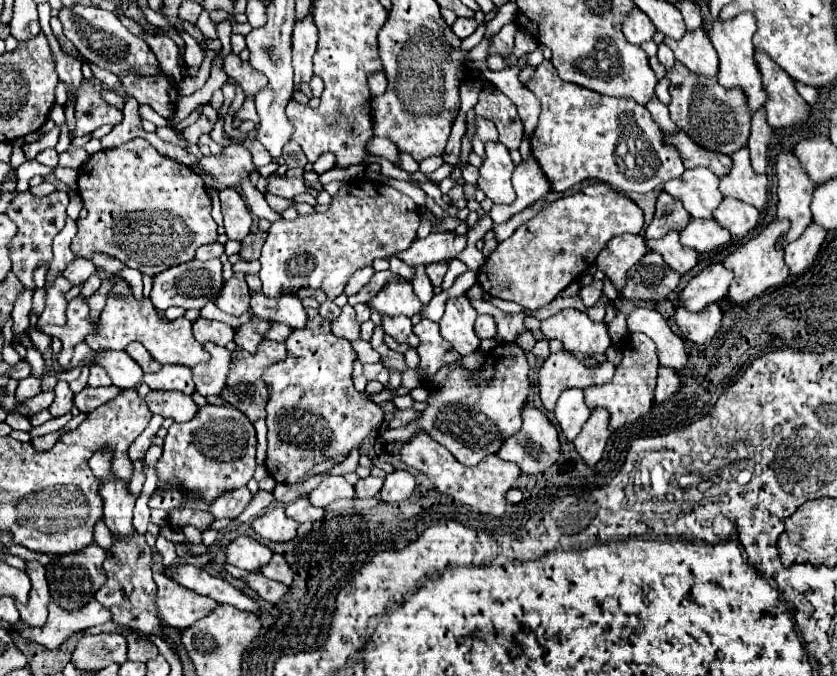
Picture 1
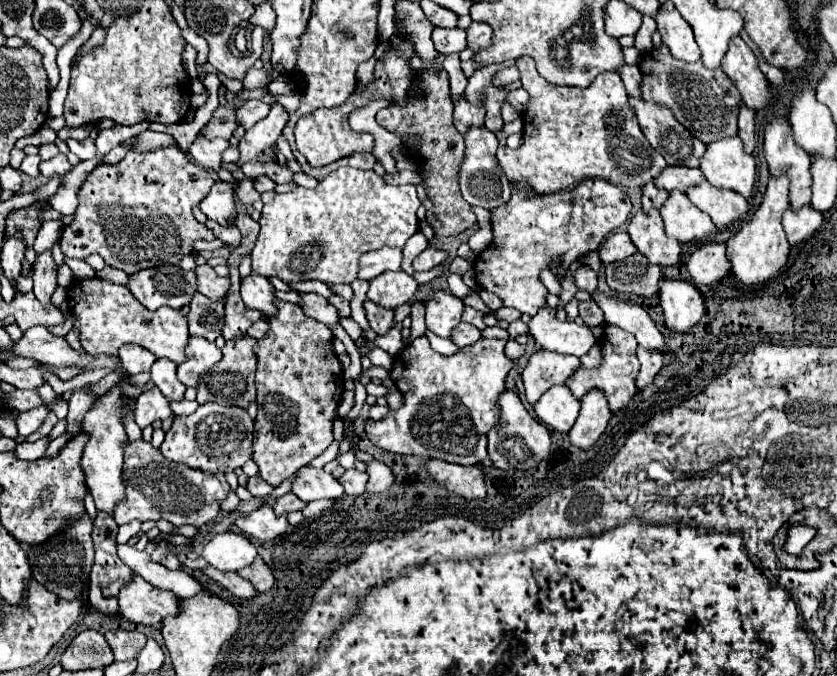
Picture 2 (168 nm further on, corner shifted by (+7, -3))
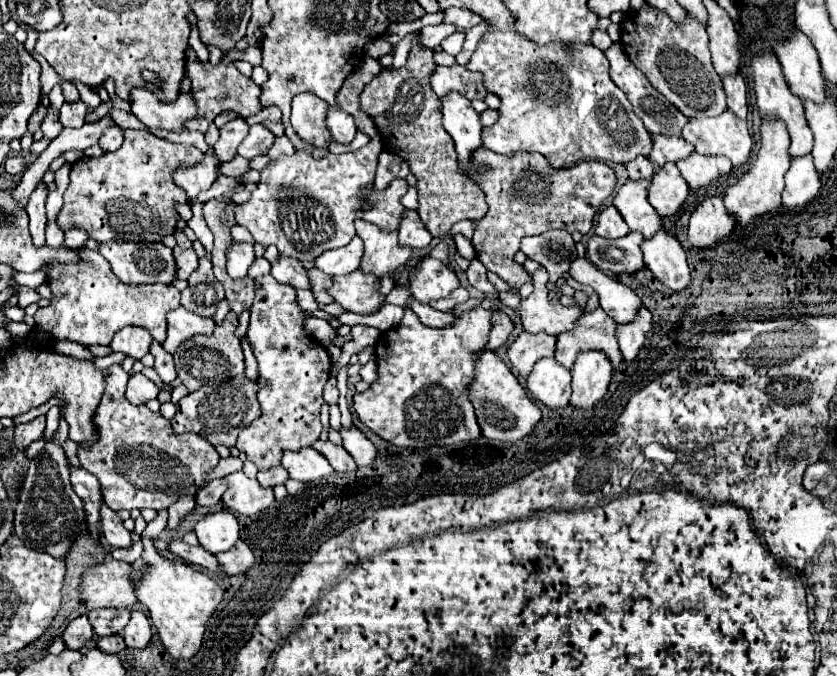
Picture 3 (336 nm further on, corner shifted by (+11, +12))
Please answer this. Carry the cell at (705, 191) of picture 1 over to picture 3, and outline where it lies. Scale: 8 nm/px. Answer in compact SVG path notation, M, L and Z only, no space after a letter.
M651 134L653 148L649 152L649 160L657 166L665 166L667 162L677 162L687 158L695 148L685 142L681 136L663 136L663 134Z

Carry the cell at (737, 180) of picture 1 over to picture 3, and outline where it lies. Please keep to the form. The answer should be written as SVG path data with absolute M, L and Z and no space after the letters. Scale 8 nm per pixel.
M725 110L715 118L687 118L683 138L695 146L699 154L723 154L733 166L743 166L751 152L751 136L747 122Z

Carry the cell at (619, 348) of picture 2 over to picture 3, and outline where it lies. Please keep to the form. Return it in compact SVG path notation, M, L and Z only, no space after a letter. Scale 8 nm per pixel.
M601 308L583 314L581 320L577 320L577 328L573 328L573 332L561 332L561 336L557 336L555 360L571 368L579 352L595 348L605 352L611 358L611 364L617 368L623 362L623 356L615 338L615 328L617 322L613 322Z

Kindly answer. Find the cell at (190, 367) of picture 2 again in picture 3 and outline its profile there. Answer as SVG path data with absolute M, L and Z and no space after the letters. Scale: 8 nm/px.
M179 306L173 312L169 312L169 316L167 316L167 340L163 342L163 346L167 352L173 354L183 340L187 340L189 336L195 336L195 334L209 334L209 332L213 332L213 326L215 324L211 318L197 316L189 310L185 310L183 306Z

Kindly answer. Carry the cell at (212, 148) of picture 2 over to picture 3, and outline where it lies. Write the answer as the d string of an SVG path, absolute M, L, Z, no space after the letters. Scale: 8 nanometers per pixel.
M133 88L129 106L145 126L167 130L183 130L183 124L195 114L195 102L189 94L181 94L177 100L161 104L161 100L157 100L157 96L149 92L149 88Z

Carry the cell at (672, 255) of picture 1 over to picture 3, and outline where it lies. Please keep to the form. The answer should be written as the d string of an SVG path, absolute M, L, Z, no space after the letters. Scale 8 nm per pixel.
M627 180L613 196L613 206L621 212L627 226L645 238L661 228L661 218L647 200L647 180Z

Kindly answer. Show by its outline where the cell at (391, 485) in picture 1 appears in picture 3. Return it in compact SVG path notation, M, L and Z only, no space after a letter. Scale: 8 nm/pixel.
M355 426L341 428L339 434L341 434L341 440L343 440L343 448L353 456L353 460L359 468L369 466L375 460L377 448L373 446L371 440L365 438L365 434L359 428L355 428Z

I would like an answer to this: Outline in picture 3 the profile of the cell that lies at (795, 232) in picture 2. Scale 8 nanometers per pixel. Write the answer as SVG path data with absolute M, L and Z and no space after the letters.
M813 156L791 158L791 168L785 174L785 190L783 190L783 206L785 208L801 208L809 204L821 188L819 174L813 164Z

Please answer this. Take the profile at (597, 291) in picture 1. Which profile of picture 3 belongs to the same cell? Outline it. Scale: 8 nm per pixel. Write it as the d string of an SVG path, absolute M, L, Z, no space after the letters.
M549 230L537 236L527 236L521 240L521 252L539 262L547 272L549 280L557 282L571 264L571 258L577 258L575 242L565 230Z

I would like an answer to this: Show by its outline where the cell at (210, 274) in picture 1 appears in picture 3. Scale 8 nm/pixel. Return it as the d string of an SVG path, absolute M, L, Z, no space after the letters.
M109 240L99 244L99 252L107 258L113 268L113 274L125 284L171 284L175 280L175 260L171 248L161 242L127 242L127 240Z

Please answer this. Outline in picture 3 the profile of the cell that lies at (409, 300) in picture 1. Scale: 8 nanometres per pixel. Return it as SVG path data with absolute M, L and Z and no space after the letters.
M357 220L355 230L365 244L361 258L363 272L371 272L375 276L397 272L411 258L411 248L399 246L397 232L381 232L377 224L369 224L367 220Z

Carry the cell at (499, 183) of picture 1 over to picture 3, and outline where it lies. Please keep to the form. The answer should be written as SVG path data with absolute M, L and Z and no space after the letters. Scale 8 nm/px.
M449 92L449 96L441 98L441 114L443 128L455 140L455 148L459 154L459 166L467 174L473 168L471 152L481 146L481 122L479 114L473 110L471 102L459 92Z

